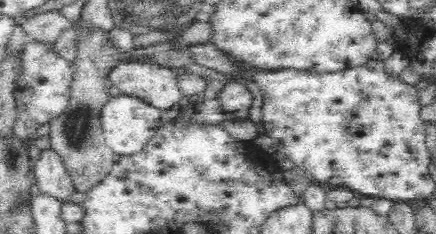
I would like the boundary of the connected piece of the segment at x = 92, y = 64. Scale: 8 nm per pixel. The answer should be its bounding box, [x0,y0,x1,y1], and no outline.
[49,19,138,192]

